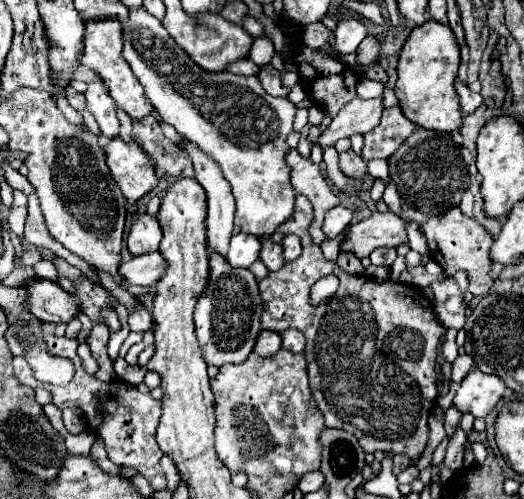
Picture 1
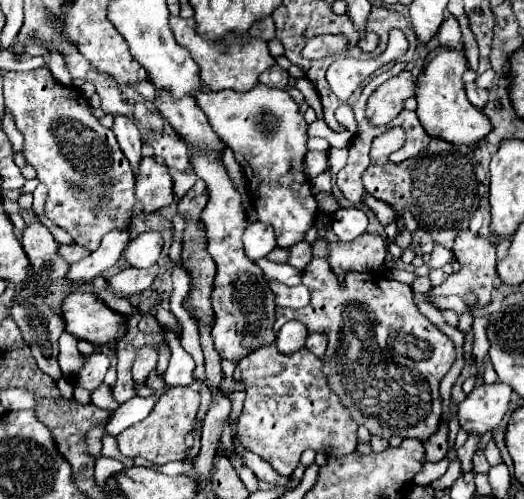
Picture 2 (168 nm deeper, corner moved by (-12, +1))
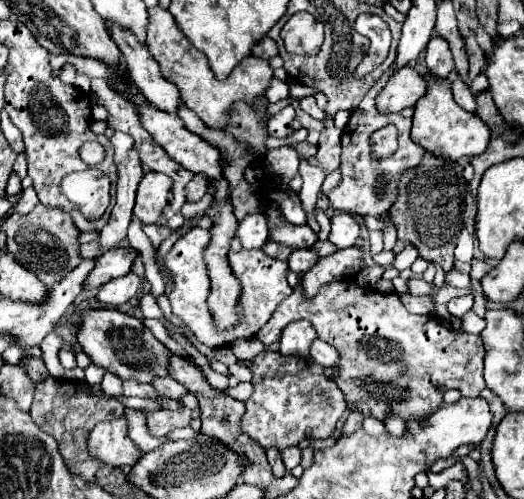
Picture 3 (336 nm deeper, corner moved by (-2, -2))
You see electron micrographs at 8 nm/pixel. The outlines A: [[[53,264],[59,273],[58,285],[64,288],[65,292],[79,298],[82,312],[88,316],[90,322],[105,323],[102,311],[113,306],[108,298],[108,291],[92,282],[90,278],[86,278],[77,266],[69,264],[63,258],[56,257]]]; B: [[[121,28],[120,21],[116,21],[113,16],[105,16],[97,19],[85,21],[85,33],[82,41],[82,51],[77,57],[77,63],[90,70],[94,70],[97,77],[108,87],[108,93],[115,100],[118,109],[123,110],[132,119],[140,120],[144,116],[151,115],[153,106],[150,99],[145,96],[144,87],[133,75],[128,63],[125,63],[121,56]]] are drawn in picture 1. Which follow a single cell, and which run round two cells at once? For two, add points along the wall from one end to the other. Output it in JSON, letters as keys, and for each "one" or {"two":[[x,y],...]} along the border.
{"A":"one","B":"one"}

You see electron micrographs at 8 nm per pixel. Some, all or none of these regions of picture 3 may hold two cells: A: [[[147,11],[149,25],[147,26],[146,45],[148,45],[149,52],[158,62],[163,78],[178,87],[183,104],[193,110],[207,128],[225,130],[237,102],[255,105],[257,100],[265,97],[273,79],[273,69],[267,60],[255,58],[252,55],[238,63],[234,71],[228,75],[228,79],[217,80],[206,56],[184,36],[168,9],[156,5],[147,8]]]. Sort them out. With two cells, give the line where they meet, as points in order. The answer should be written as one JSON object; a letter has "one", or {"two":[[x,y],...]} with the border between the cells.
{"A":"one"}

